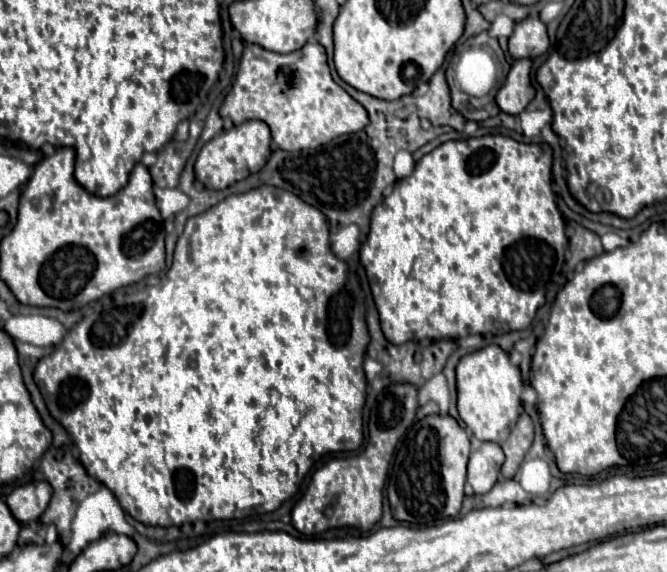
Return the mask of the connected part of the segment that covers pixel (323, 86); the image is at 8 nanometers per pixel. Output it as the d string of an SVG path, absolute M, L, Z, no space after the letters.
M306 43L302 49L286 55L266 51L258 45L246 45L240 57L234 85L220 107L220 117L230 119L234 125L242 125L244 121L252 121L252 119L264 121L272 131L272 141L282 151L316 149L340 135L356 133L364 129L370 121L366 109L360 103L356 103L338 83L334 83L326 63L326 51L320 43Z

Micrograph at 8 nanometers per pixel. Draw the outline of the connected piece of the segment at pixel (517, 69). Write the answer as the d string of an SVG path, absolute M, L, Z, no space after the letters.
M520 59L512 65L506 83L496 93L496 103L500 111L508 115L520 115L532 97L534 87L530 83L530 59Z

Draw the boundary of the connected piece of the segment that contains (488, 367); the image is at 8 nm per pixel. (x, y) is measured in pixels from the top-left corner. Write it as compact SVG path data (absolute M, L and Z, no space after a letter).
M488 345L474 353L468 353L456 365L458 415L464 421L464 425L474 433L476 439L502 443L516 425L522 387L524 383L520 369L510 363L508 353L504 353L498 345Z

